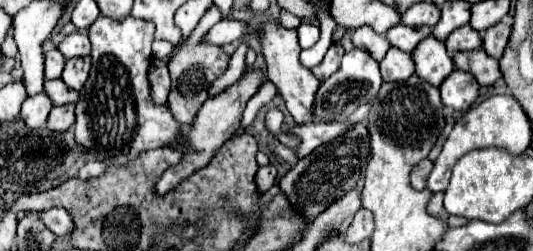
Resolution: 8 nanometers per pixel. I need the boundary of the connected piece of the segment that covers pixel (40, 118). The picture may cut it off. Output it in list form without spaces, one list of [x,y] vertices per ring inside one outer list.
[[[42,92],[24,100],[20,116],[28,128],[40,128],[46,124],[50,108],[52,108],[52,100],[48,100],[48,94]]]

